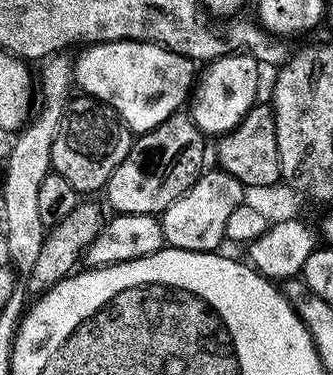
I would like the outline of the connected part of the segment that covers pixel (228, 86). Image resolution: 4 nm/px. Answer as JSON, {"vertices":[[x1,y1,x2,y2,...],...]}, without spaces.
{"vertices":[[235,52,209,62,199,76,190,114,203,134,223,135,240,124,257,102,261,66,255,57,247,52]]}

